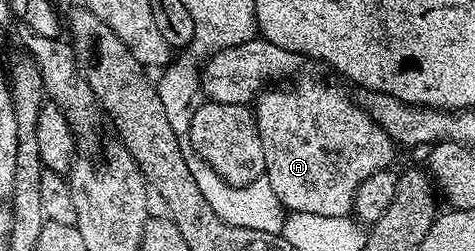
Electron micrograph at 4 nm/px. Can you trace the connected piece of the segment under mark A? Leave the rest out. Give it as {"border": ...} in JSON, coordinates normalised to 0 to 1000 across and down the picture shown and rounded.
{"border":[[[644,323],[623,335],[621,347],[602,347],[596,363],[568,359],[577,355],[554,359],[539,398],[539,422],[533,430],[535,478],[547,530],[547,578],[556,578],[556,657],[560,661],[556,709],[564,721],[564,737],[573,737],[573,753],[581,765],[581,785],[594,805],[594,821],[604,845],[667,849],[674,865],[735,861],[745,825],[745,785],[762,725],[775,705],[783,705],[783,689],[815,677],[827,653],[821,645],[829,633],[832,566],[821,554],[817,530],[808,522],[800,494],[752,422],[747,398],[735,375],[728,382],[716,351],[701,347],[695,331]]]}

